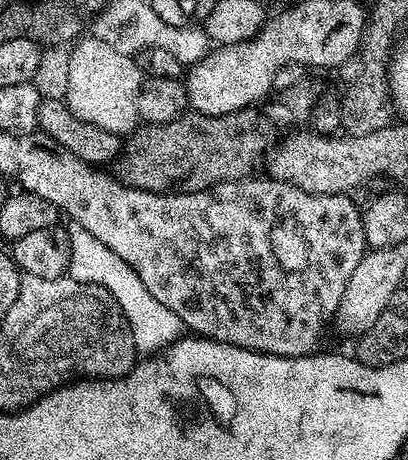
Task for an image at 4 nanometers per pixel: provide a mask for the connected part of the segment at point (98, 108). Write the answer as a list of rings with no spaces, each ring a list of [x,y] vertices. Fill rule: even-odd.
[[[91,35],[77,40],[68,58],[70,87],[66,103],[72,114],[86,123],[94,123],[94,127],[102,127],[102,131],[131,134],[138,125],[138,91],[142,84],[142,69],[137,58],[122,55],[122,51],[114,51],[110,43],[102,43]]]

